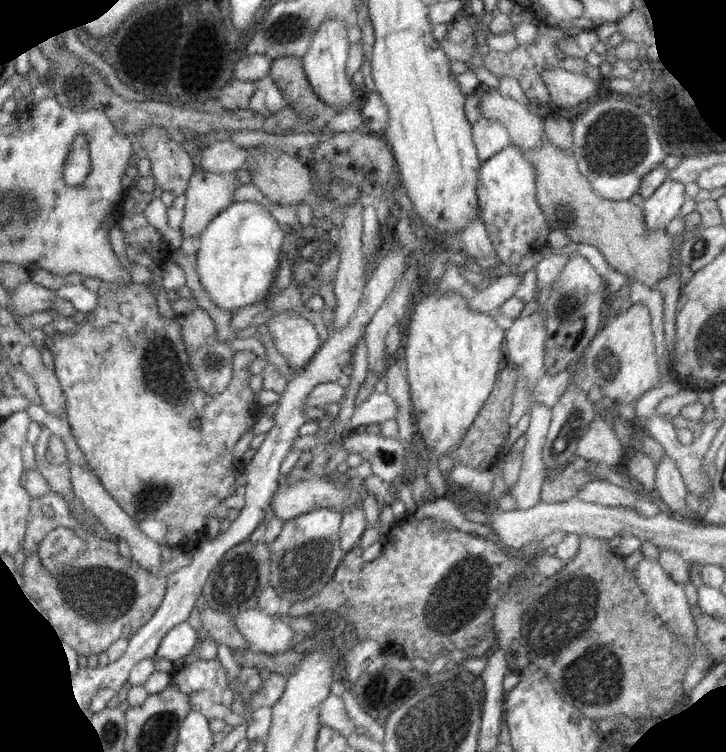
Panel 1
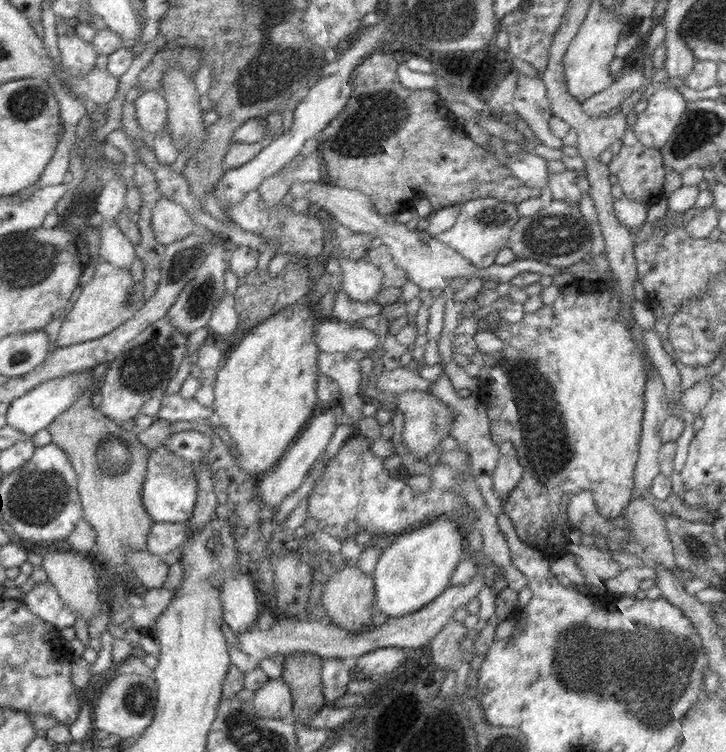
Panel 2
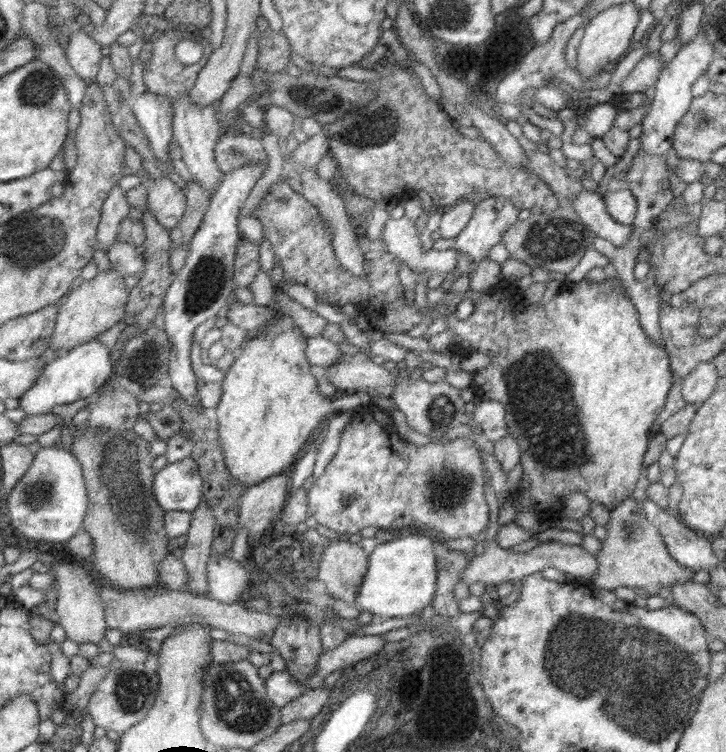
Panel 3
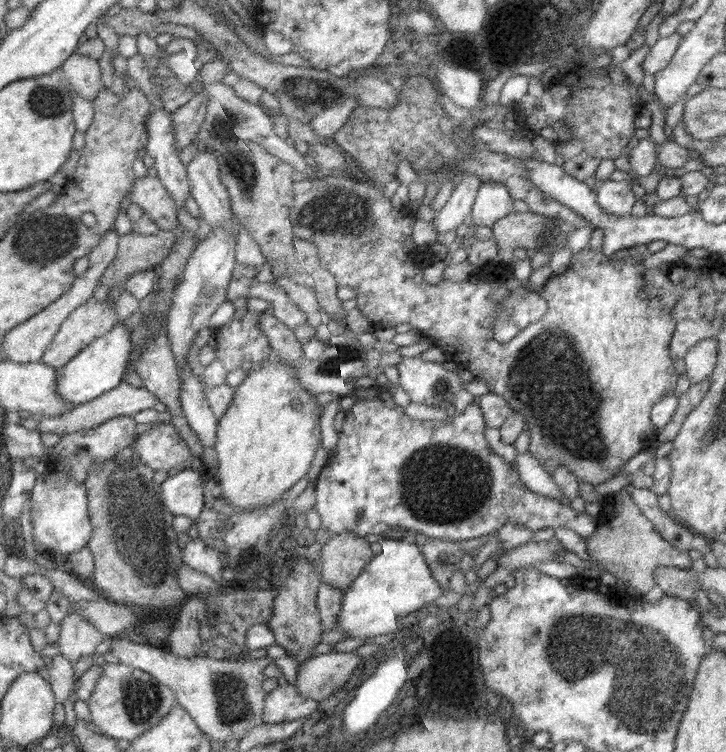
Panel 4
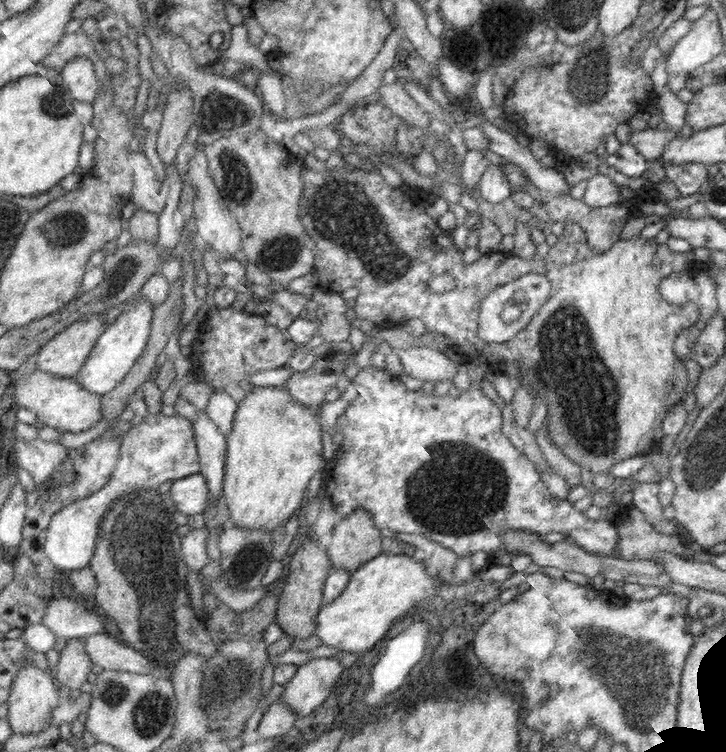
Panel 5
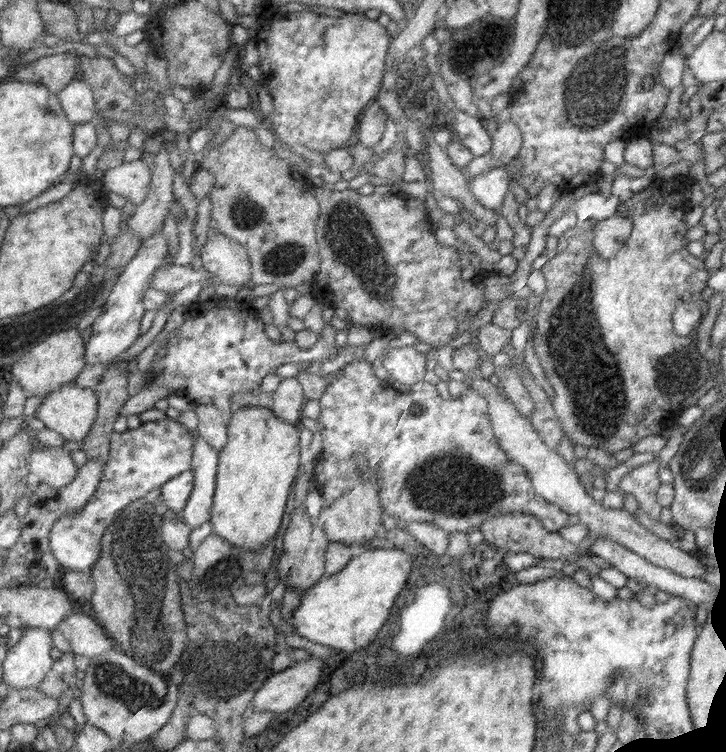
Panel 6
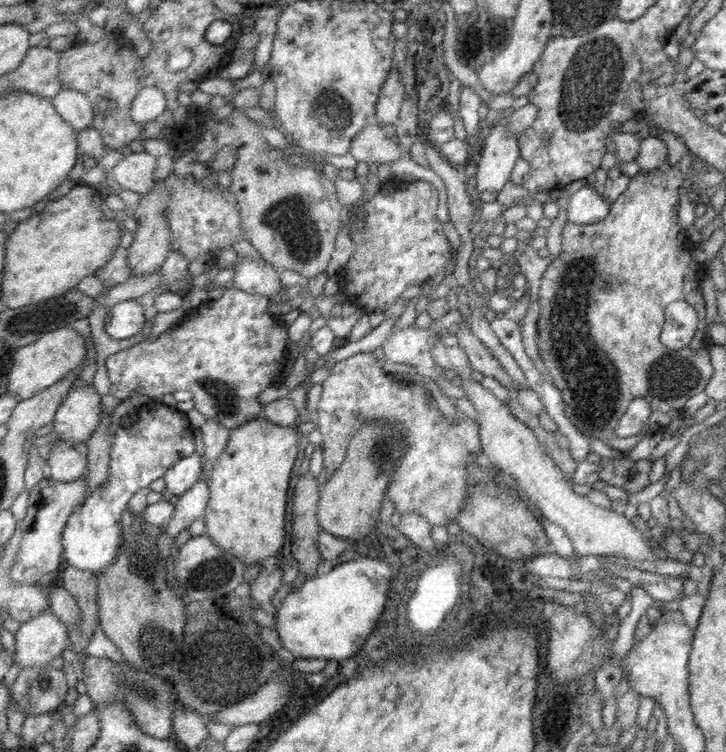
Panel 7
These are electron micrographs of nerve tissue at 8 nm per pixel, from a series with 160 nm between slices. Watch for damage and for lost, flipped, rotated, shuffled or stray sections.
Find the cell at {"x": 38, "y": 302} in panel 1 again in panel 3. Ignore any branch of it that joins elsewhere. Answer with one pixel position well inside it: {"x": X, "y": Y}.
{"x": 497, "y": 565}

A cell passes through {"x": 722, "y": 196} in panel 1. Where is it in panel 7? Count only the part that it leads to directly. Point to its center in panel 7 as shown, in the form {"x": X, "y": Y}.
{"x": 78, "y": 418}

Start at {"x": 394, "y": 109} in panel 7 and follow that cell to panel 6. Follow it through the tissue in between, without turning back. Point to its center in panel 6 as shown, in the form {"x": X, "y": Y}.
{"x": 371, "y": 125}

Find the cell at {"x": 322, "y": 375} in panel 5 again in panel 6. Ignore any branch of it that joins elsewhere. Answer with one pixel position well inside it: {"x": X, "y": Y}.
{"x": 288, "y": 398}

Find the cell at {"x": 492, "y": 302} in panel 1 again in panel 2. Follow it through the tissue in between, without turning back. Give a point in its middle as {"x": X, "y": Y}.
{"x": 174, "y": 408}

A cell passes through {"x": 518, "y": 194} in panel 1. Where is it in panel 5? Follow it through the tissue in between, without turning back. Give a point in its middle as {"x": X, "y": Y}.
{"x": 190, "y": 495}

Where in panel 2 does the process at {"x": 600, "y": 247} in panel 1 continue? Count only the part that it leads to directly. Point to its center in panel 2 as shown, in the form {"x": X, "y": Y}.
{"x": 112, "y": 463}

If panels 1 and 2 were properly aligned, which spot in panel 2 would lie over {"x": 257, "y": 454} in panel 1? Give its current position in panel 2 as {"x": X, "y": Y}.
{"x": 495, "y": 334}

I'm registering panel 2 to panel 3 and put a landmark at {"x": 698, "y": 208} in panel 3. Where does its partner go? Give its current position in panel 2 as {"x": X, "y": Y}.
{"x": 696, "y": 206}

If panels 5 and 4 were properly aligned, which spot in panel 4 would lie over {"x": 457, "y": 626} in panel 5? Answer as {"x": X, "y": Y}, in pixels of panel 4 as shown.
{"x": 455, "y": 616}

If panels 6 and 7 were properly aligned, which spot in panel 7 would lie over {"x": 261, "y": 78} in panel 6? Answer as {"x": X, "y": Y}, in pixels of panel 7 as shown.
{"x": 267, "y": 58}

